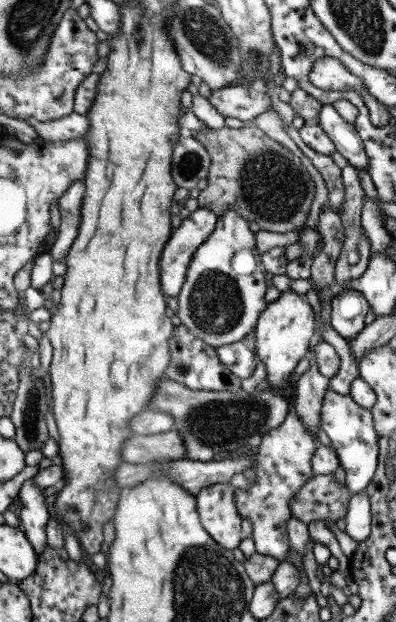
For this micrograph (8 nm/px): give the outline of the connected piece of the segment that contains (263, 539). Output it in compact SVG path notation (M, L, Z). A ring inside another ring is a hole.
M292 408L285 421L276 427L260 441L258 453L255 453L255 465L252 469L258 476L258 482L251 484L250 489L238 488L238 499L235 500L240 514L252 521L252 539L255 543L256 554L264 554L275 557L278 563L288 561L288 533L286 522L293 517L289 501L295 493L303 487L312 476L312 456L318 445L318 439L314 440L312 432L308 432L308 426L300 422L298 413Z

